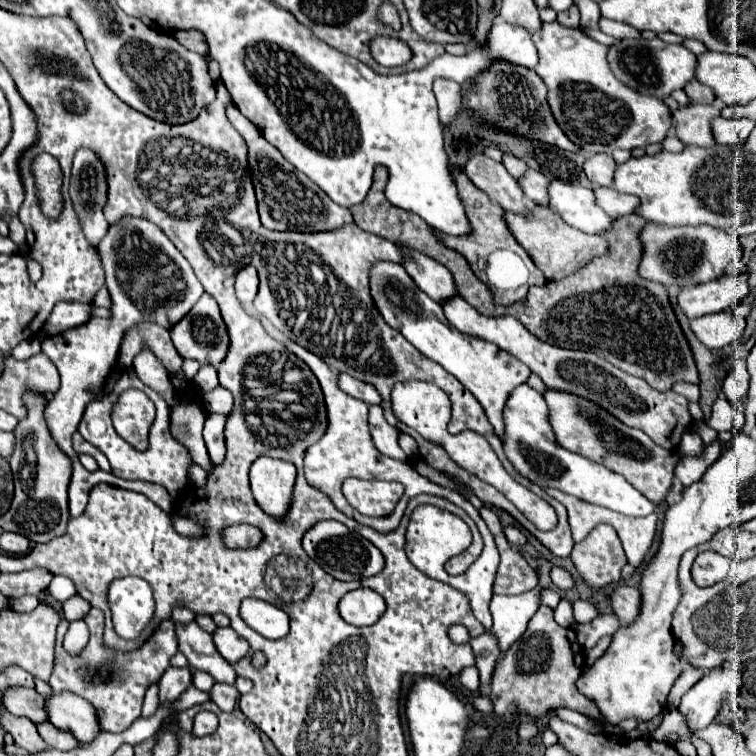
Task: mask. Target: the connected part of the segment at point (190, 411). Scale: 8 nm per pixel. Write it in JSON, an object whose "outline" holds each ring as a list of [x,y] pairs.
{"outline":[[[174,406],[170,412],[170,432],[172,436],[190,452],[192,460],[202,466],[208,473],[212,469],[212,463],[208,458],[204,438],[202,438],[202,424],[206,420],[206,414],[200,406]]]}

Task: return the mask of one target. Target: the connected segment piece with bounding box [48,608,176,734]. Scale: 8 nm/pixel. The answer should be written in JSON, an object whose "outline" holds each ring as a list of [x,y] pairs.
{"outline":[[[90,608],[86,614],[86,624],[90,628],[90,642],[84,648],[84,652],[78,658],[70,658],[66,650],[62,648],[64,634],[68,630],[68,622],[62,620],[58,624],[56,634],[56,662],[54,672],[48,680],[52,690],[70,690],[86,700],[92,700],[92,706],[96,708],[96,714],[100,718],[102,732],[124,732],[136,718],[142,714],[144,704],[144,692],[150,684],[158,682],[164,670],[170,666],[170,656],[174,654],[174,624],[172,620],[162,624],[162,630],[156,630],[154,636],[136,652],[120,658],[120,656],[106,656],[106,650],[102,648],[102,630],[104,630],[104,614],[98,608]]]}

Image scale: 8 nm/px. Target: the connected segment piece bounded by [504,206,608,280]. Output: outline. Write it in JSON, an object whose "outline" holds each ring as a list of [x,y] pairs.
{"outline":[[[534,206],[532,210],[534,214],[530,214],[530,218],[522,218],[522,214],[510,214],[510,212],[504,212],[504,218],[516,242],[530,254],[530,258],[536,262],[536,266],[544,272],[548,280],[566,278],[568,274],[588,264],[594,256],[606,254],[608,244],[602,236],[586,234],[582,230],[572,228],[570,224],[562,222],[562,218],[548,206]]]}

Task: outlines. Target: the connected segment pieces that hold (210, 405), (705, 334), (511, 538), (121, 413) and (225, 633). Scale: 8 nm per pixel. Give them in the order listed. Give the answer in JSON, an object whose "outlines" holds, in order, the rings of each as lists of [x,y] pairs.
{"outlines":[[[[216,386],[214,390],[204,394],[202,399],[209,414],[230,414],[232,410],[232,394],[222,386]]],[[[734,310],[706,314],[690,322],[690,328],[696,334],[696,338],[710,350],[732,344],[744,332],[744,326],[744,318],[740,318]]],[[[508,526],[504,532],[506,532],[506,538],[508,538],[508,542],[510,542],[512,546],[524,546],[524,544],[526,544],[526,536],[524,536],[518,528]]],[[[126,390],[114,406],[112,422],[116,432],[140,450],[148,446],[148,428],[154,420],[154,404],[140,390]]],[[[218,628],[214,632],[214,644],[216,649],[230,664],[234,664],[236,660],[240,660],[242,656],[248,654],[248,642],[244,638],[240,638],[238,634],[234,634],[234,630],[228,628]]]]}

